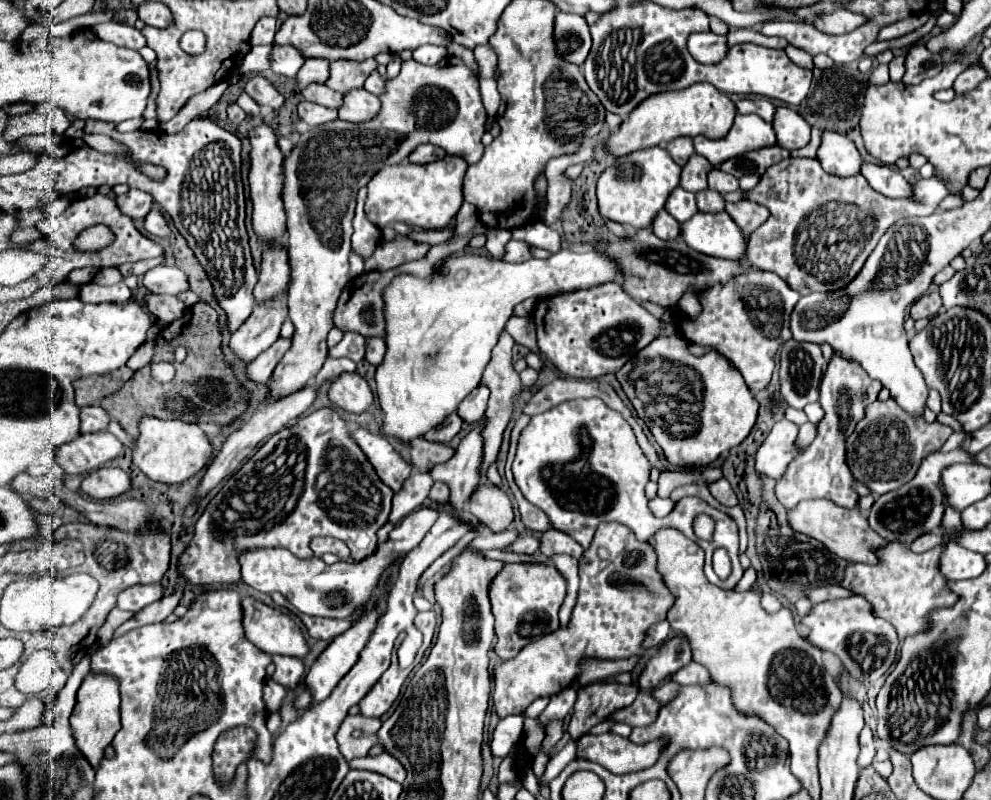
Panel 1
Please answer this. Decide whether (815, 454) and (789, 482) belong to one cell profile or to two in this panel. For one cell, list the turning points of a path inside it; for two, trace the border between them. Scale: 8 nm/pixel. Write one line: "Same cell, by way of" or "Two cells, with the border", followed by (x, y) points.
Same cell, by way of (792, 471)

